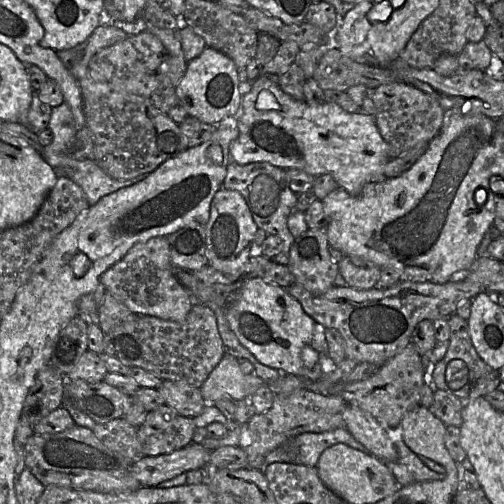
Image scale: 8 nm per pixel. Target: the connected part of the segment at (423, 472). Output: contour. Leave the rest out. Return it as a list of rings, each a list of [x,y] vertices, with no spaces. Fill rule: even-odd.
[[[402,438],[395,441],[394,444],[397,449],[398,458],[396,461],[385,463],[400,487],[415,482],[441,480],[444,478],[444,474],[434,472],[430,470],[427,466],[425,466],[419,459],[419,456],[404,443]]]

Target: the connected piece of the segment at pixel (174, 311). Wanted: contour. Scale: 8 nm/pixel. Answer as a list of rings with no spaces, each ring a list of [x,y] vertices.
[[[166,236],[153,237],[144,243],[135,244],[121,260],[100,276],[100,283],[134,314],[182,322],[191,311],[193,304],[198,303],[176,278]]]

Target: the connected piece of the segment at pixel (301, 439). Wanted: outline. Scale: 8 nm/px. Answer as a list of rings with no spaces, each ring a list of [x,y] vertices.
[[[340,427],[321,433],[302,433],[290,439],[266,455],[265,466],[274,462],[283,462],[316,467],[323,451],[340,443],[371,455],[346,428]]]

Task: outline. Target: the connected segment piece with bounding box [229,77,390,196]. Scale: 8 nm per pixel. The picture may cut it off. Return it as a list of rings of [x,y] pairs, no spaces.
[[[267,77],[256,78],[242,96],[237,117],[238,137],[230,145],[230,161],[240,165],[269,162],[283,169],[299,169],[313,176],[330,174],[339,187],[350,195],[359,195],[367,183],[385,179],[383,169],[388,160],[388,145],[382,138],[375,117],[362,112],[350,113],[334,103],[309,104],[293,99]]]

